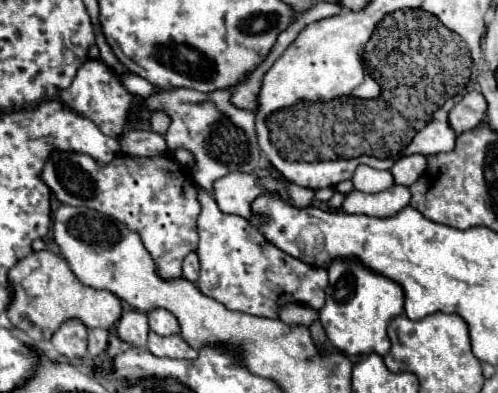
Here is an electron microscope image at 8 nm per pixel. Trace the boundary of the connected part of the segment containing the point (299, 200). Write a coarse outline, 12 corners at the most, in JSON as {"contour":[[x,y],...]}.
{"contour":[[287,184],[295,206],[309,206],[315,192]]}

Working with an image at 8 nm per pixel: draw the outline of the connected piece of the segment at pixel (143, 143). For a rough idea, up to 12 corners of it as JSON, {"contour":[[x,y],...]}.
{"contour":[[127,130],[119,136],[125,156],[165,154],[165,138],[151,130]]}

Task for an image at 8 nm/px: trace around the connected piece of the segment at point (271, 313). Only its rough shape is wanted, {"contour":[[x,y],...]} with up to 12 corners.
{"contour":[[197,186],[197,288],[229,310],[321,310],[327,270]]}

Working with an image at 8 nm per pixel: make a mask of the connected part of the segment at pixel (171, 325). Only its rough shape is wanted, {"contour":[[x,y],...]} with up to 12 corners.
{"contour":[[151,310],[149,328],[159,336],[181,330],[177,318],[167,310]]}

